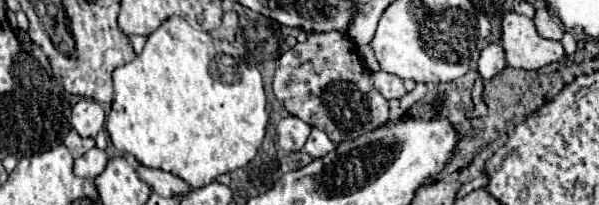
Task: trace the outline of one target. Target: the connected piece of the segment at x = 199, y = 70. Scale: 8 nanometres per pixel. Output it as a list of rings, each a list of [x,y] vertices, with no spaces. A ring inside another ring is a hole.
[[[171,17],[153,31],[143,51],[131,63],[113,71],[113,85],[115,99],[105,127],[115,149],[133,157],[143,167],[181,177],[193,189],[205,187],[215,177],[247,165],[263,143],[267,111],[261,73],[229,41],[193,29],[183,17]]]

